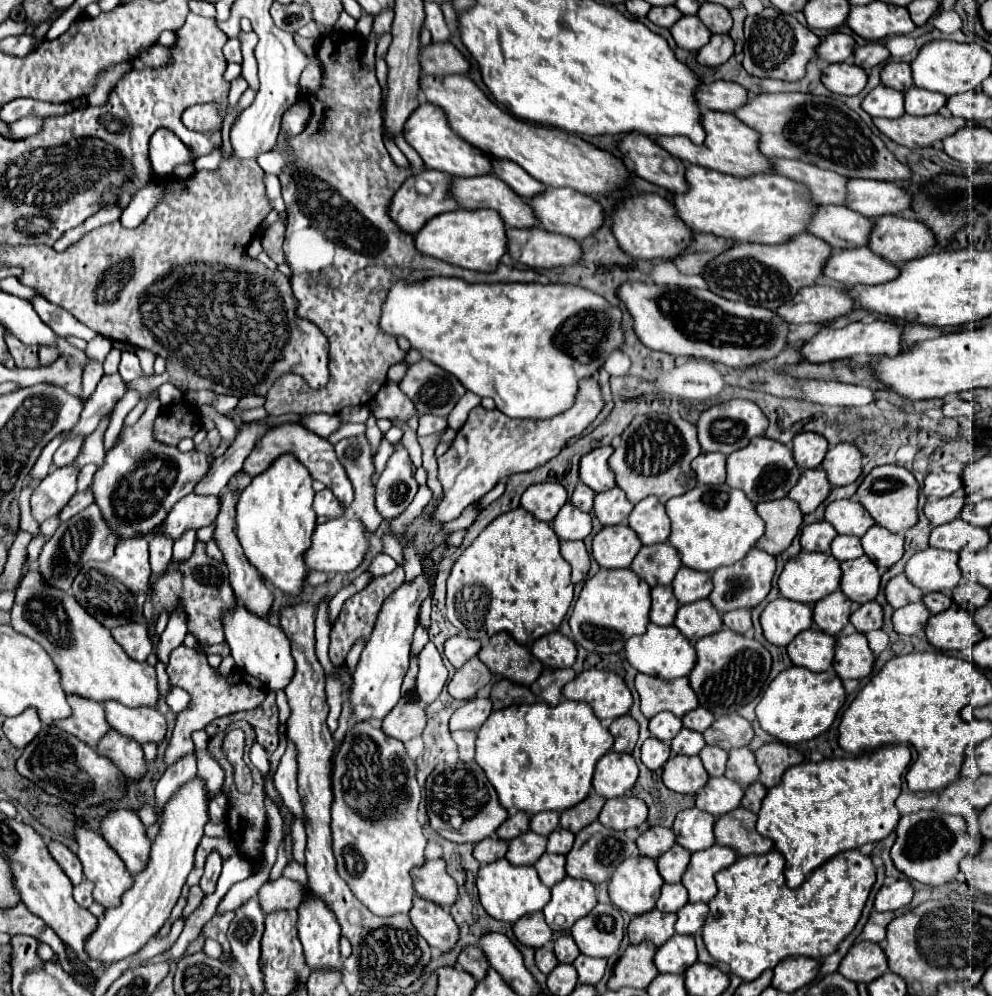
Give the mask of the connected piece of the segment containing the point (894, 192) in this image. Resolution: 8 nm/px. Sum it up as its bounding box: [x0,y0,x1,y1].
[846,179,912,219]

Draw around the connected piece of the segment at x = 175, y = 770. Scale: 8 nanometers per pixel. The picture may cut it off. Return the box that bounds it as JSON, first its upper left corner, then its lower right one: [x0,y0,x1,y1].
[156,753,196,815]

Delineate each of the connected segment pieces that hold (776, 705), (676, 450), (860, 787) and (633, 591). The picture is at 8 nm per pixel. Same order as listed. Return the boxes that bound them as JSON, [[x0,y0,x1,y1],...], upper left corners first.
[[756,667,846,743],[610,413,700,503],[756,745,912,887],[568,569,650,653]]

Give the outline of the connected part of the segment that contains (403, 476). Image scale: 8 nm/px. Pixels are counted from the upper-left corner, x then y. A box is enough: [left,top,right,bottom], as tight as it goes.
[376,443,418,519]

